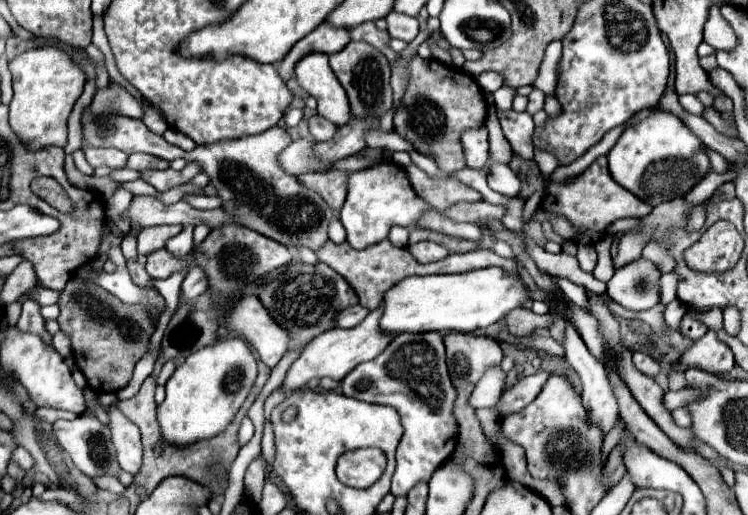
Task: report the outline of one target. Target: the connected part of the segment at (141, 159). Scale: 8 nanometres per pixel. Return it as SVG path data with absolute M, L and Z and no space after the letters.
M131 154L127 160L127 168L131 170L165 170L169 162L163 158L155 158L151 154Z

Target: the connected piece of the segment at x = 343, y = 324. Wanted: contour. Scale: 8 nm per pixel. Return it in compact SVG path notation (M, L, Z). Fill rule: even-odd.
M359 304L347 306L347 308L343 308L343 310L337 312L337 316L335 316L335 328L353 328L353 326L357 326L367 314L369 314L369 310L365 312L365 308L359 306Z

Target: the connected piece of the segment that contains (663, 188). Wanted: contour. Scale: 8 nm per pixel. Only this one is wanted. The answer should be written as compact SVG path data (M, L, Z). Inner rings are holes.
M659 108L653 116L649 116L649 120L643 120L623 132L607 154L607 160L613 180L625 190L633 192L637 198L647 200L651 206L687 194L689 188L711 168L699 138L691 134L691 130L687 130L679 118Z

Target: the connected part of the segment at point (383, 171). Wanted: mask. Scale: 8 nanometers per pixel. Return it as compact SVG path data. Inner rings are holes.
M375 164L373 168L359 170L351 174L347 200L341 208L341 224L347 230L347 242L355 250L363 250L387 238L393 226L413 228L425 212L435 210L427 200L423 200L411 186L405 170L397 164Z

